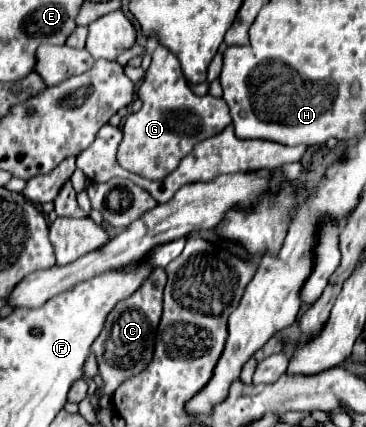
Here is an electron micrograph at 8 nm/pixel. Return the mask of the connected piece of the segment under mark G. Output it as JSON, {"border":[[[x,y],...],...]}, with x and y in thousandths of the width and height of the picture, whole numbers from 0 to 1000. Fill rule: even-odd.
{"border":[[[432,105],[415,124],[410,162],[399,166],[372,218],[388,237],[388,255],[377,265],[355,265],[344,279],[339,326],[322,344],[322,382],[344,400],[393,419],[437,424],[443,415],[459,415],[459,405],[470,405],[486,382],[530,349],[541,326],[601,311],[617,293],[628,293],[623,246],[579,222],[530,222],[508,199],[492,143],[443,105]]]}

